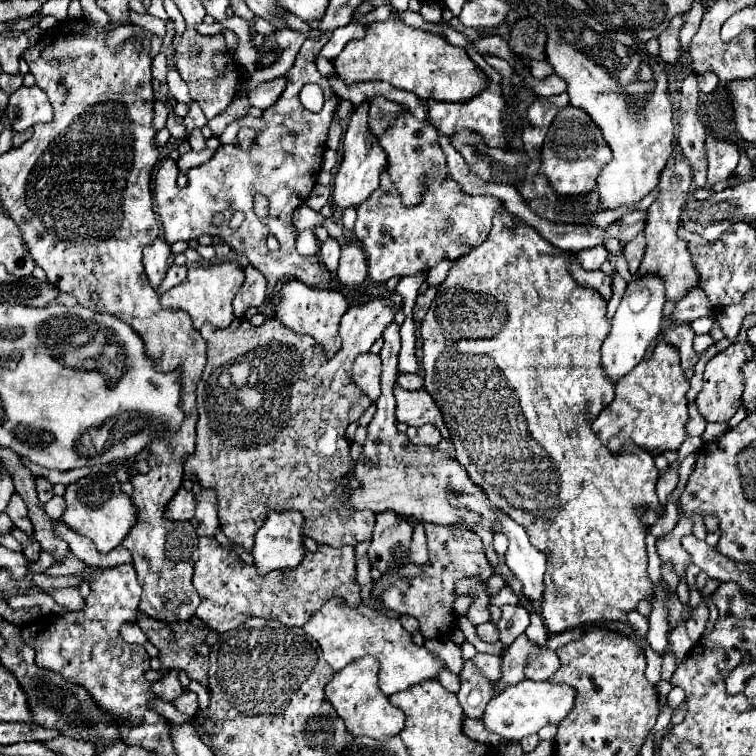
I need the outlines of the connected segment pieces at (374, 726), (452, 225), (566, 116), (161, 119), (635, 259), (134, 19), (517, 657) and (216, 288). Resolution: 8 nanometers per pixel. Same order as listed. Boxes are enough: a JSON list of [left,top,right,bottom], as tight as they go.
[[326,656,404,740],[354,170,518,284],[540,106,612,196],[153,101,170,132],[624,232,646,274],[130,10,166,40],[492,634,540,694],[160,262,244,330]]

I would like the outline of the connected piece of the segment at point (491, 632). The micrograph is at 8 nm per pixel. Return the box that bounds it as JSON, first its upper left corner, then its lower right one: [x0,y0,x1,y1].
[476,622,498,642]

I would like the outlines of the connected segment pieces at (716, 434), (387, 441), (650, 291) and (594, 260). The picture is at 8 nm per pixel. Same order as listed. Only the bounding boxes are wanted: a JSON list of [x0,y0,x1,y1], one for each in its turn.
[[702,422,729,442],[350,322,498,534],[602,276,666,382],[576,246,608,270]]

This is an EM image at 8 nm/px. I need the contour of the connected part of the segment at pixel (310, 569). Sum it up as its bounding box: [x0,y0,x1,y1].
[192,536,362,632]

